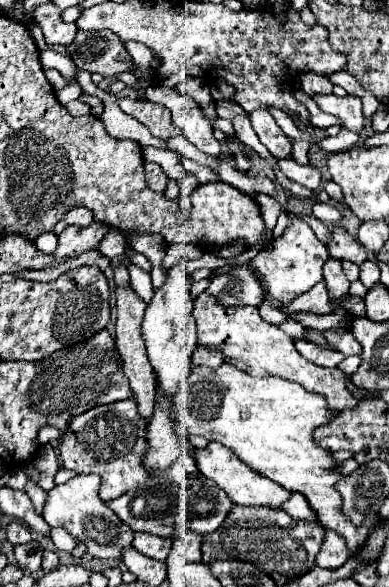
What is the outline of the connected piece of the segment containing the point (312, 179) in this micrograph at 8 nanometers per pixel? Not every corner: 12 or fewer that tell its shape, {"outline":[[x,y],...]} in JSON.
{"outline":[[292,158],[276,160],[278,170],[306,186],[318,190],[320,170],[306,164],[300,166]]}

